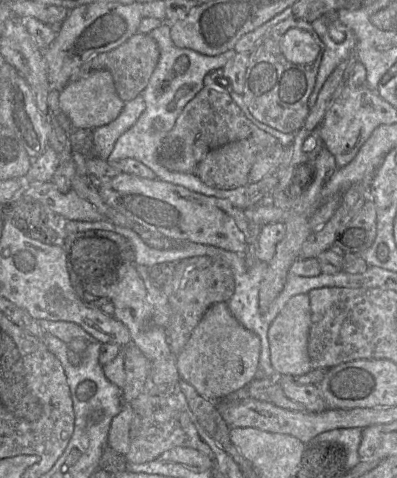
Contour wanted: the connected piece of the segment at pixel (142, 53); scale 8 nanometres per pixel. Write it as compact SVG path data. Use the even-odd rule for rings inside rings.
M137 32L117 48L100 53L85 62L71 75L70 81L79 80L97 70L108 70L112 74L118 96L124 102L128 102L146 88L157 66L159 56L160 51L156 41L148 33Z

